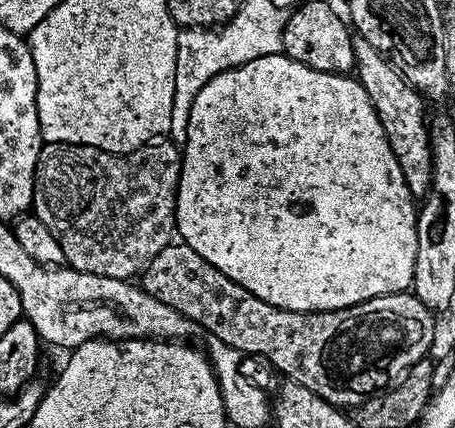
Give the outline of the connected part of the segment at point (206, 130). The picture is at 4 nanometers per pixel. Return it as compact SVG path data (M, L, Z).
M286 54L262 56L253 62L225 70L210 80L201 94L197 94L197 98L193 98L187 139L182 141L181 151L183 165L179 188L175 192L175 232L178 239L197 250L205 262L217 266L221 274L257 294L257 298L285 310L324 312L348 308L378 296L406 292L411 288L419 245L415 225L417 204L409 186L405 186L405 174L401 174L401 166L397 166L393 150L389 150L389 138L385 138L385 130L381 130L381 118L377 118L377 110L373 110L369 94L365 94L354 75L313 70Z

